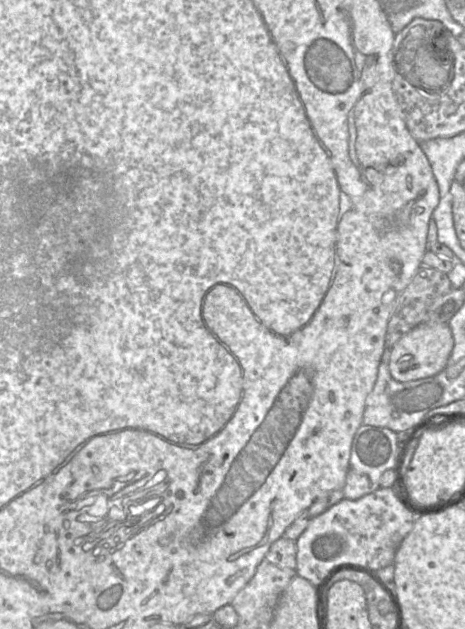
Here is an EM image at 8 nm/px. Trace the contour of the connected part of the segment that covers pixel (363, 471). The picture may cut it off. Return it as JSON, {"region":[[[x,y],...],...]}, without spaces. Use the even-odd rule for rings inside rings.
{"region":[[[361,424],[354,434],[351,444],[349,468],[342,488],[344,498],[359,499],[380,487],[380,477],[384,471],[400,467],[397,432],[386,428]]]}

